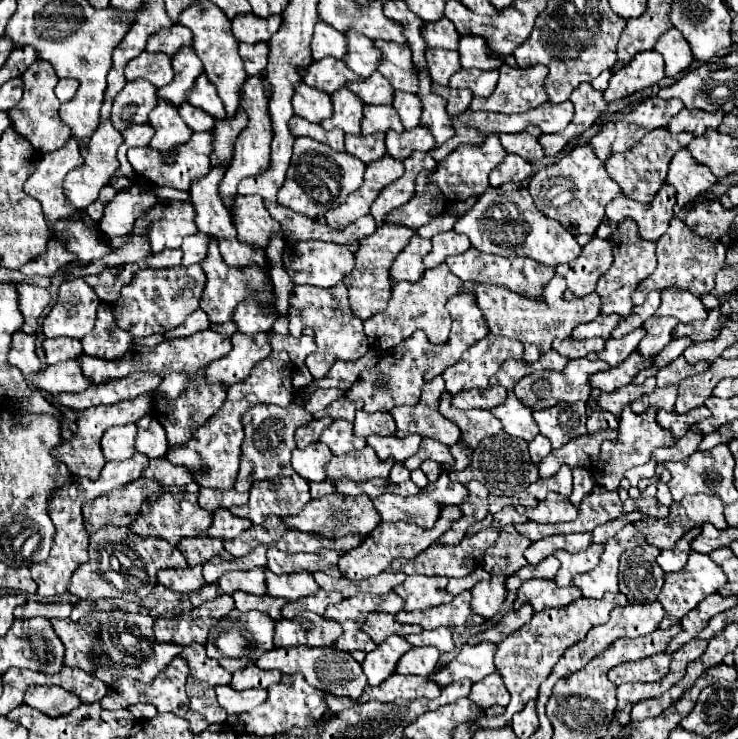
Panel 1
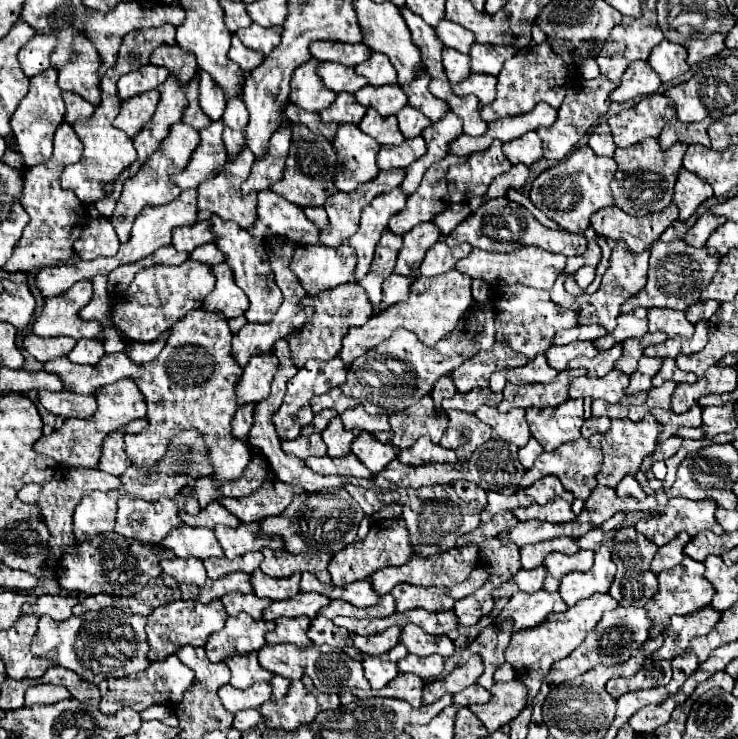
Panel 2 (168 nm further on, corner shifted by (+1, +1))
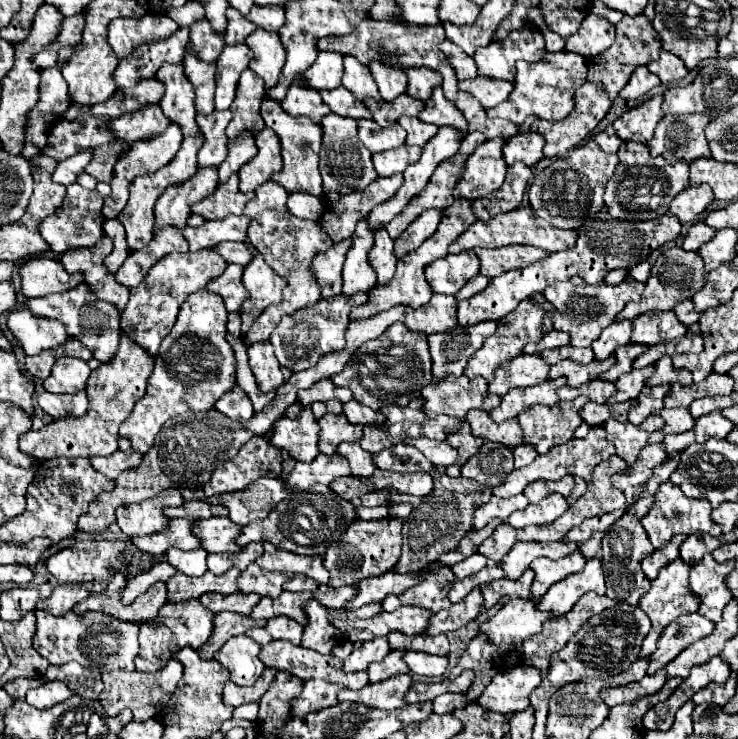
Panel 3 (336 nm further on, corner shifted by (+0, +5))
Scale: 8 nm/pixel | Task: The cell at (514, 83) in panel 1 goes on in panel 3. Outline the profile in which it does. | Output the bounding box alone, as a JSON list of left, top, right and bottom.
[487,52,587,124]

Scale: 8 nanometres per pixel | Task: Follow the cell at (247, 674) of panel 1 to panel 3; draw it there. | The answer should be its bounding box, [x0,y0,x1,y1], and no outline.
[215,636,265,686]

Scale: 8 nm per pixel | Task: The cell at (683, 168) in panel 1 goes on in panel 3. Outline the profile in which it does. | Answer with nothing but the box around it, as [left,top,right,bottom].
[667,184,713,224]

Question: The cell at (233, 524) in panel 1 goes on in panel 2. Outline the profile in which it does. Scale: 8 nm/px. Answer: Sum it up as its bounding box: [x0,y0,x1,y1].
[182,502,242,530]

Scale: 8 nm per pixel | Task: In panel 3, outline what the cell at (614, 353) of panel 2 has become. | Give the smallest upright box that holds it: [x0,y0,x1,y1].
[549,356,615,386]

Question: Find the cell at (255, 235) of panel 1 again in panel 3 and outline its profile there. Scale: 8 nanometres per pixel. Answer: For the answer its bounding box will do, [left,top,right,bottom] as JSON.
[191,174,253,220]

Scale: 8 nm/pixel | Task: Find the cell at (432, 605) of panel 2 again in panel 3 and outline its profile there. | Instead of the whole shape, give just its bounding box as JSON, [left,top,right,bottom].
[383,568,455,612]

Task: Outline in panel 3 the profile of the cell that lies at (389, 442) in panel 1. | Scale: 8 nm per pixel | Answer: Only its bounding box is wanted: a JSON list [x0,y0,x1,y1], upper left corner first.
[337,442,375,478]

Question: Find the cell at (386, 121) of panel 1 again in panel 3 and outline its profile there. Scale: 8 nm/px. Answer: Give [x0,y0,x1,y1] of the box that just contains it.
[359,120,405,154]

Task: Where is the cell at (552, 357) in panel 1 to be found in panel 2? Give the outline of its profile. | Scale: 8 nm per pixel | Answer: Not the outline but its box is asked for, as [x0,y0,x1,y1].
[502,356,558,384]

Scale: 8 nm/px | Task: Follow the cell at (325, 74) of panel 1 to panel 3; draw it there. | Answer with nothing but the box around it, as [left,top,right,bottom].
[343,56,381,102]

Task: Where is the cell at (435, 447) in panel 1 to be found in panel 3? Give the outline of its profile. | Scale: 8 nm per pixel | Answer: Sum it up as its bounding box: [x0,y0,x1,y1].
[407,438,457,466]

